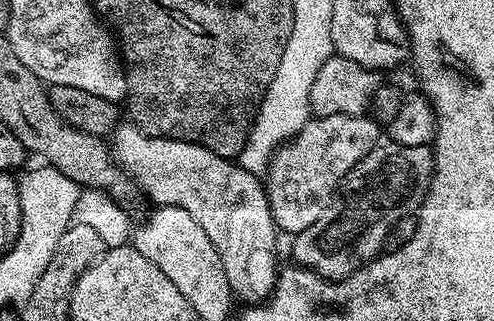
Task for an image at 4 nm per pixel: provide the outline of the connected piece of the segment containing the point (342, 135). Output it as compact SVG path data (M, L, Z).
M366 114L312 117L307 120L307 124L292 139L287 140L283 146L277 148L275 156L271 158L271 163L265 172L265 190L276 228L280 232L288 231L288 236L291 237L309 229L309 225L313 225L313 221L317 221L317 217L321 217L321 213L325 213L325 209L335 198L344 177L374 147L380 146L379 131L381 135L380 124Z

